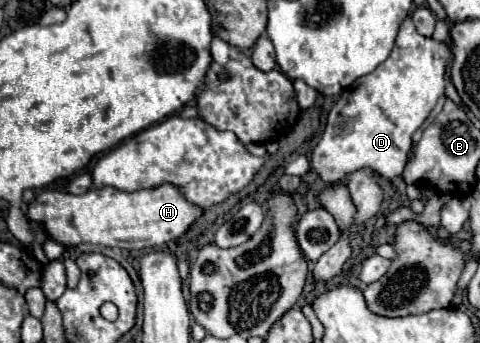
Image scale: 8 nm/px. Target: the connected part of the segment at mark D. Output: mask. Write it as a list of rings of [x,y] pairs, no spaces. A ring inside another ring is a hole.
[[[407,17],[399,29],[391,55],[375,71],[359,77],[351,87],[347,87],[337,105],[329,111],[321,141],[317,143],[311,155],[311,165],[321,177],[321,181],[327,185],[337,185],[359,169],[371,169],[373,175],[383,179],[399,177],[407,163],[407,151],[411,149],[413,133],[425,123],[437,99],[445,93],[445,71],[449,63],[451,49],[445,43],[419,35],[411,17]]]

